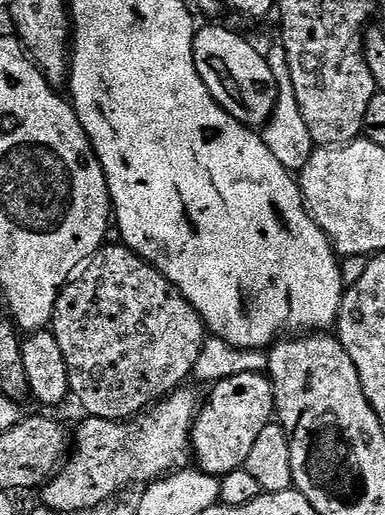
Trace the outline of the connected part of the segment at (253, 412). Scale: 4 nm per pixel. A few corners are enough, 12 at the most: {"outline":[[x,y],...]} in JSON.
{"outline":[[263,372],[217,380],[192,427],[205,476],[244,467],[273,423]]}

